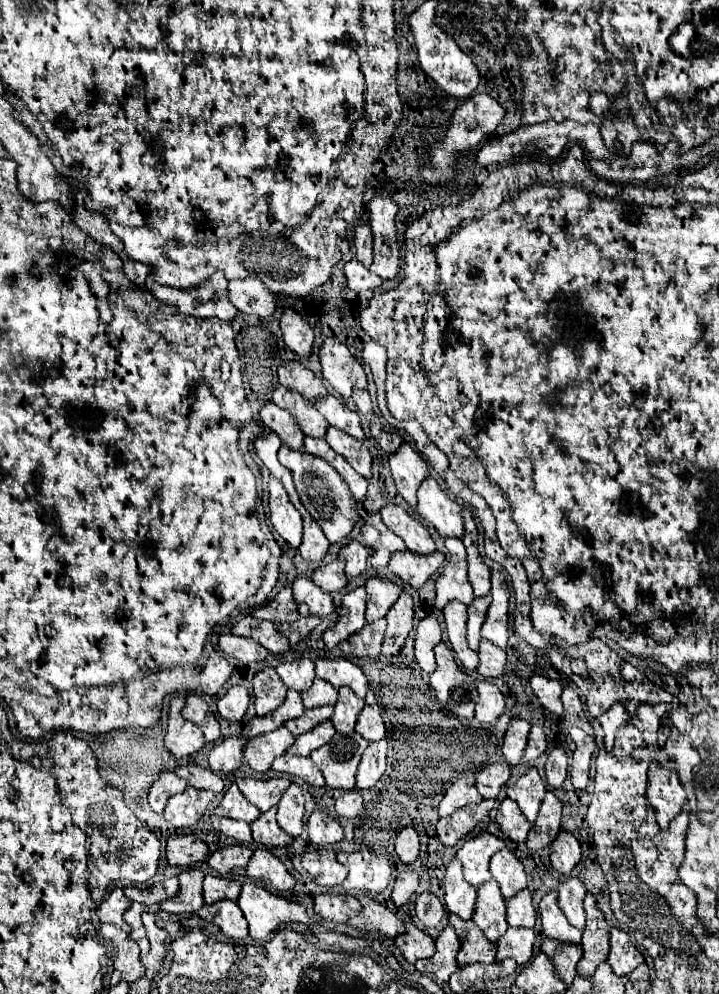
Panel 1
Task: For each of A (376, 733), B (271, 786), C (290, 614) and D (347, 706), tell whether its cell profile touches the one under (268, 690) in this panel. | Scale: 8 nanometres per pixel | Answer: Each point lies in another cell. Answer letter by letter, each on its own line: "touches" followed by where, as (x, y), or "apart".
A: apart
B: apart
C: apart
D: apart

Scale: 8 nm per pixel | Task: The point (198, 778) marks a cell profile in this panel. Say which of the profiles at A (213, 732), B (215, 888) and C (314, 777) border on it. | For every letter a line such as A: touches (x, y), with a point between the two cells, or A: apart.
A: apart
B: apart
C: apart

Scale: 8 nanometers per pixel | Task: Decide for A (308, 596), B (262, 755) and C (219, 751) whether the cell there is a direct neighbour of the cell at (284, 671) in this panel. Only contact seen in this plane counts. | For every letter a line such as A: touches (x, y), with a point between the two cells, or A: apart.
A: apart
B: apart
C: apart

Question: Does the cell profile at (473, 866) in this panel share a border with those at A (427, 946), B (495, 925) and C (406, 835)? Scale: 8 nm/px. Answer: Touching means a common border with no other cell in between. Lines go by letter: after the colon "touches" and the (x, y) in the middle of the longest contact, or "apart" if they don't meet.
A: apart
B: touches (484, 882)
C: apart

